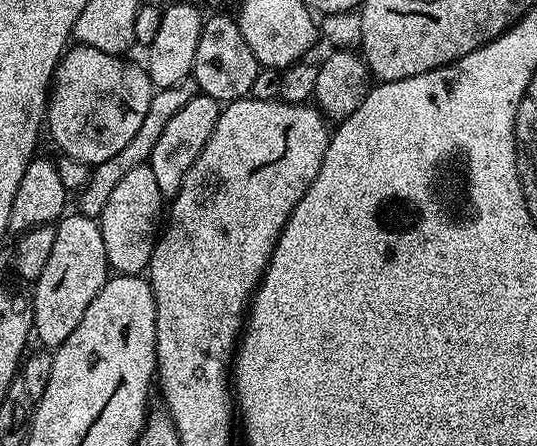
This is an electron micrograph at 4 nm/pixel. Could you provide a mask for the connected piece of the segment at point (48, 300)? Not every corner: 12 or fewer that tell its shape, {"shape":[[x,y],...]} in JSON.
{"shape":[[56,223],[31,290],[33,334],[56,348],[111,277],[101,223]]}

